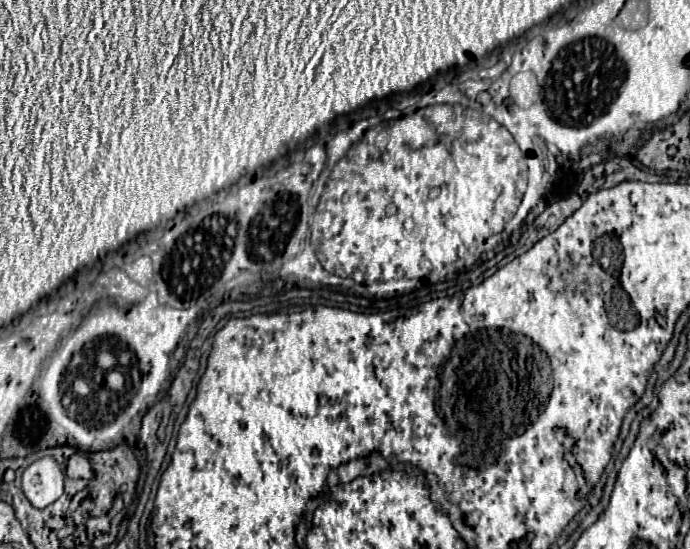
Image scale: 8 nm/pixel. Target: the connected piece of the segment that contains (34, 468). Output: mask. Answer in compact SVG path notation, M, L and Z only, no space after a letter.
M44 456L24 470L22 490L30 504L42 510L64 494L64 472L52 456Z

